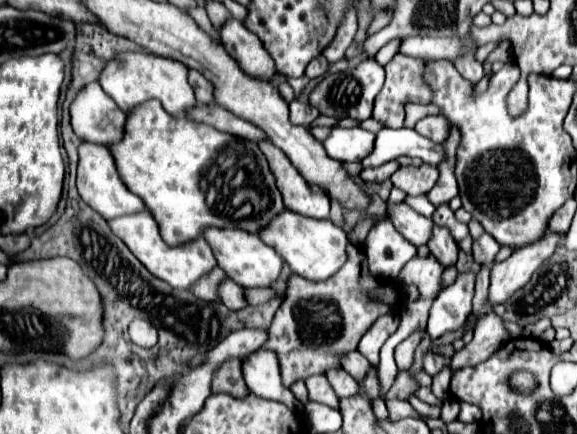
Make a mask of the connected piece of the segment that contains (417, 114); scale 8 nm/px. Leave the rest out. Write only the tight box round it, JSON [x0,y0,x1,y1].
[404,102,441,128]

